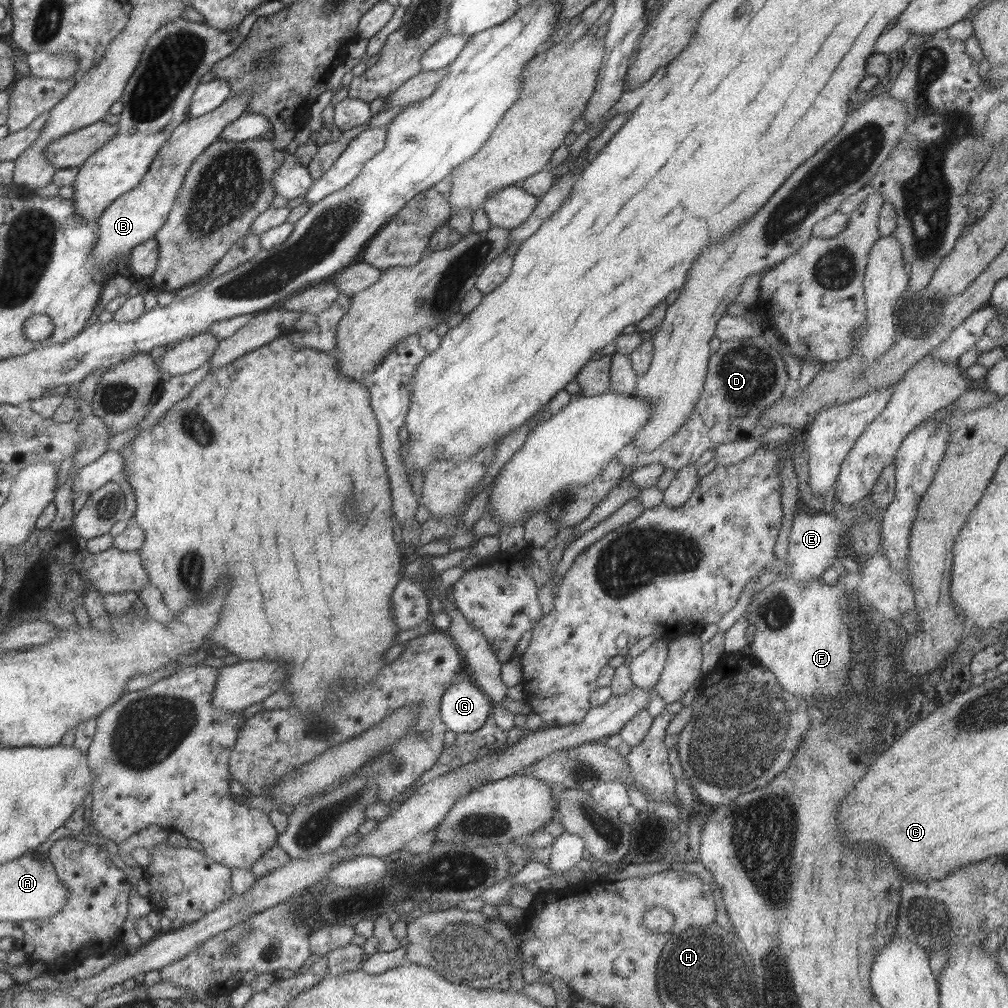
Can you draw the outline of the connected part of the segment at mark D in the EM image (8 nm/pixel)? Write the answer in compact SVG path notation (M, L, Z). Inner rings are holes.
M760 335L720 340L717 352L709 355L703 390L695 401L687 420L684 420L683 424L680 424L680 427L663 440L657 448L650 451L640 451L639 447L634 447L633 443L629 443L621 447L614 458L628 470L651 463L659 463L663 468L679 470L684 466L692 465L699 455L708 448L713 449L721 443L750 438L758 430L756 422L759 413L763 409L767 410L771 403L782 397L781 393L785 382L787 382L786 363L779 356L778 350L775 344L763 339Z

